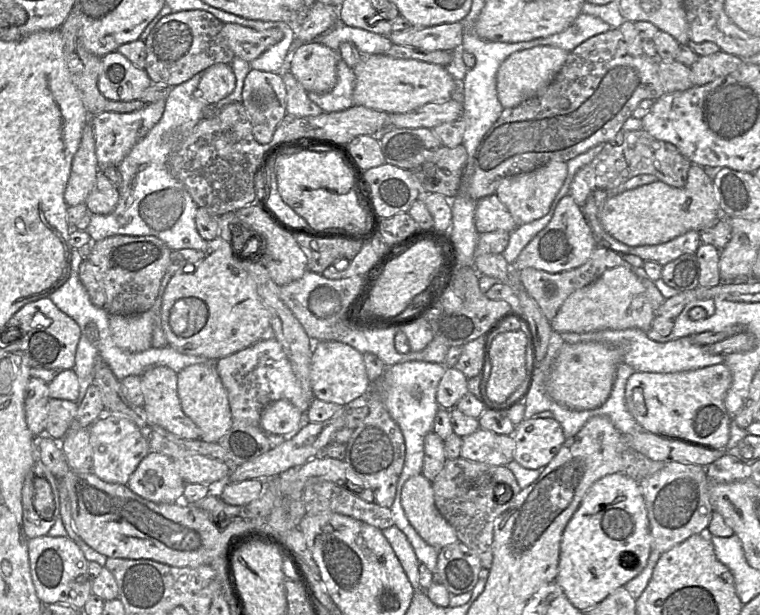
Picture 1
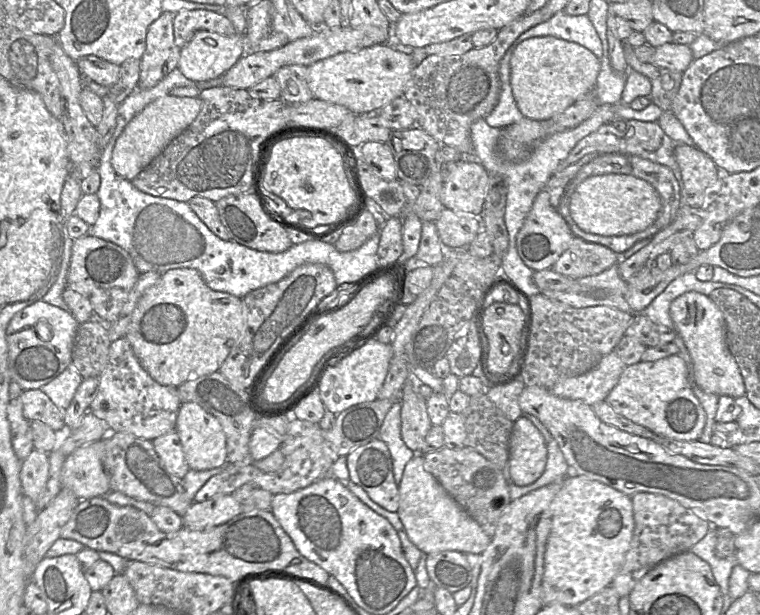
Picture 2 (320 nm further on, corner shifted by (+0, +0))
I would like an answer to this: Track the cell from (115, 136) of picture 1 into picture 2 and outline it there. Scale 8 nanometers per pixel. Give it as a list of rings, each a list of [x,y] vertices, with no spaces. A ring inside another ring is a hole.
[[[162,12],[148,28],[146,48],[140,59],[139,89],[156,86],[178,68],[180,48],[174,42],[174,18],[174,13]]]

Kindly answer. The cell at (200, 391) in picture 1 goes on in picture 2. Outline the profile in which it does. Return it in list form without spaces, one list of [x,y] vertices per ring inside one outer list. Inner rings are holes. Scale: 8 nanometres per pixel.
[[[183,402],[176,420],[176,432],[190,469],[204,471],[223,467],[227,464],[226,436],[220,422],[200,405]]]

